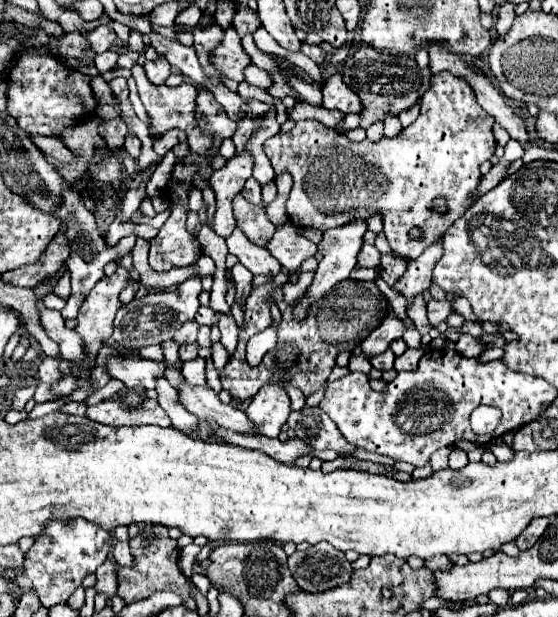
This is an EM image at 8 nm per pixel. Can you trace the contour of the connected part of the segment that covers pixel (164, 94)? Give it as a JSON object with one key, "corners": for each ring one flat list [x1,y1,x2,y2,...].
{"corners":[[135,65,131,69,139,97,145,105,145,111,149,115,149,135,161,137,171,129,183,127,185,131,191,127,197,127,195,119,195,99,197,89,191,83,181,83,179,87,167,87,167,85,151,85,147,81,147,75,143,67]]}

